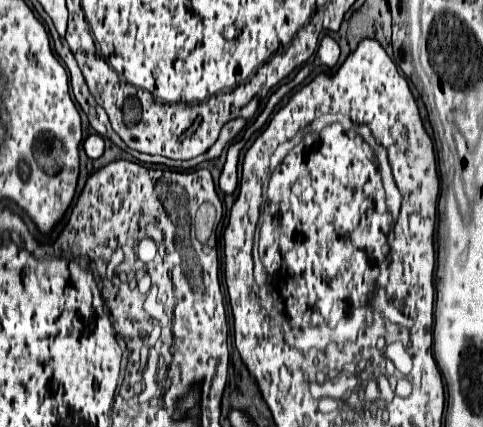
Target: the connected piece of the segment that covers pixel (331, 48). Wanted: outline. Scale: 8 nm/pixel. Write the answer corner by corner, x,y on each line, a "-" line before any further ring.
323,36
319,42
319,50
317,50
317,58
321,64
333,68
339,60
339,44
331,38
331,36

